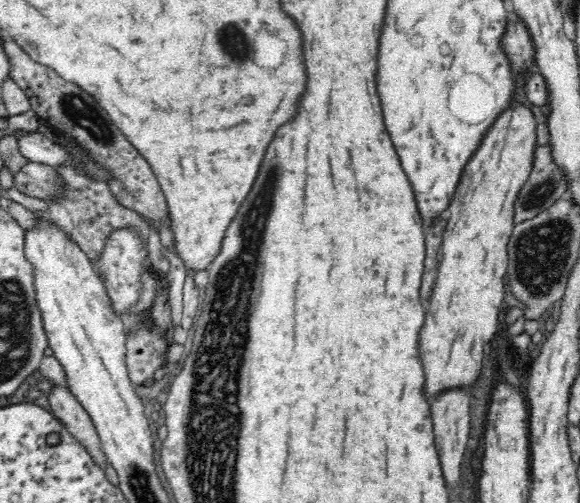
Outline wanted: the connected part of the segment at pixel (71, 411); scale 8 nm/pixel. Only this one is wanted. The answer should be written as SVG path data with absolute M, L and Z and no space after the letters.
M58 385L52 389L49 403L55 418L60 420L68 432L84 445L96 465L105 470L108 462L97 430L93 426L90 415L78 403L76 397L66 387Z

